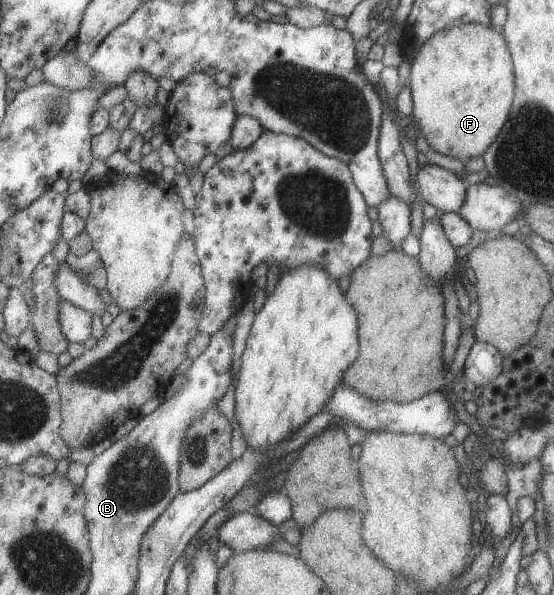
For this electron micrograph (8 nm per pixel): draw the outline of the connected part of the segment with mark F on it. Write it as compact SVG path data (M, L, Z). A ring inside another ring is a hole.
M463 23L437 31L417 49L409 64L411 120L423 134L427 146L443 156L457 158L461 163L482 156L499 134L503 122L507 120L513 100L512 60L501 30L494 26Z

